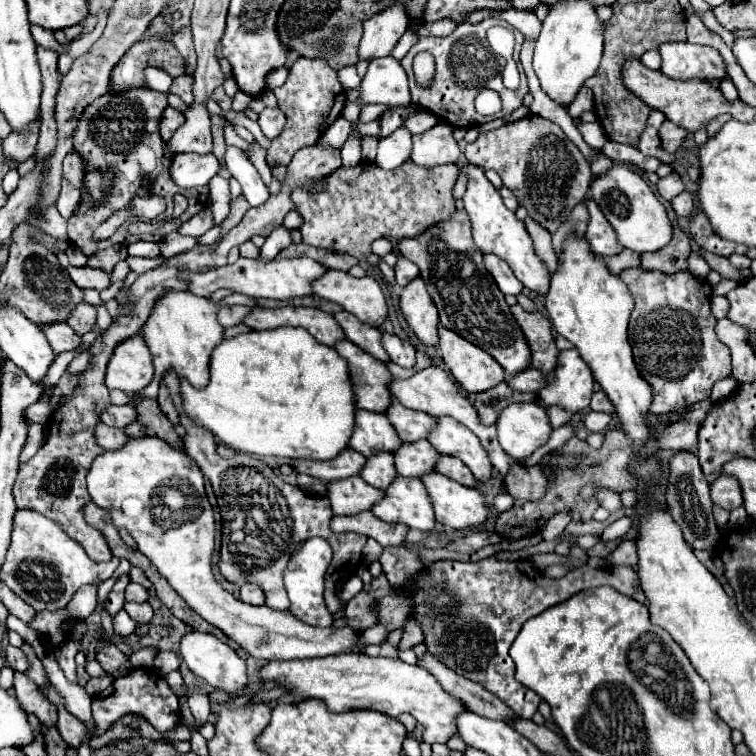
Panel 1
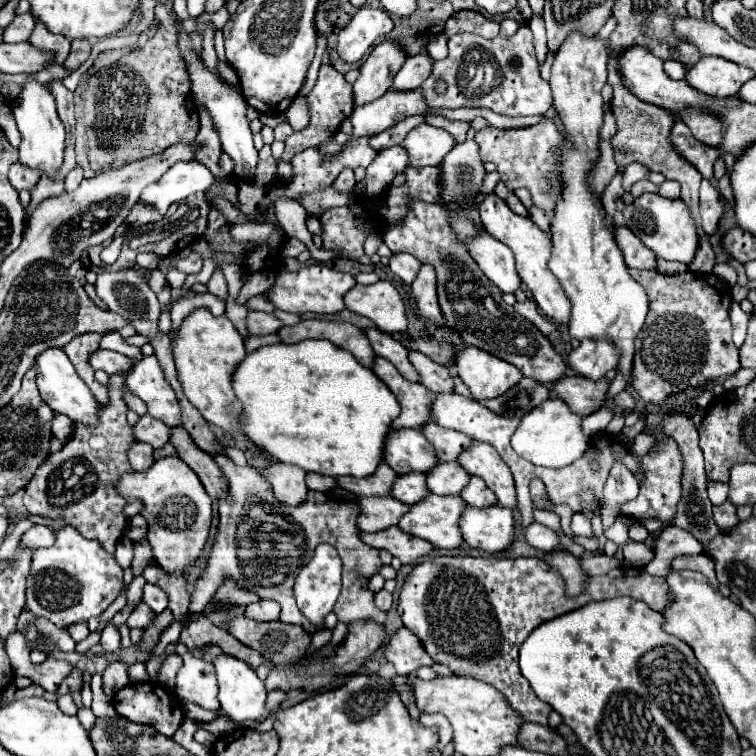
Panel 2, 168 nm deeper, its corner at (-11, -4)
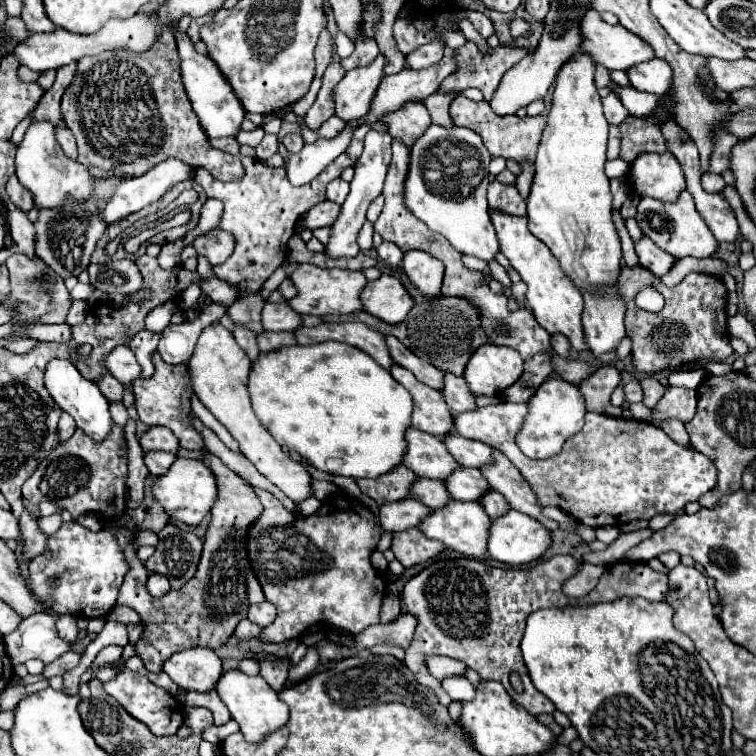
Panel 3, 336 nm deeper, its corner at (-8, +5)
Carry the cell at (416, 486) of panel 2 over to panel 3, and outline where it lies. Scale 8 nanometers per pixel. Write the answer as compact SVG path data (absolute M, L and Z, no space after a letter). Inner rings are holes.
M417 478L417 482L411 488L411 498L423 502L425 506L437 510L443 508L449 502L449 492L443 482L429 480L429 478Z

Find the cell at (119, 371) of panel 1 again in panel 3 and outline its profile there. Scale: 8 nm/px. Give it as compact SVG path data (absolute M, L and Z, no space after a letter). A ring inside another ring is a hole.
M159 354L153 356L153 364L155 364L153 378L149 378L149 380L137 378L133 382L133 392L135 392L135 398L137 398L135 408L139 412L141 422L147 424L147 426L165 426L165 428L169 428L179 438L181 448L187 448L187 450L199 450L199 448L203 448L205 444L203 444L201 434L193 428L191 422L187 422L189 400L193 396L193 390L191 390L191 384L189 384L187 364L179 364L179 366L165 364L159 358Z

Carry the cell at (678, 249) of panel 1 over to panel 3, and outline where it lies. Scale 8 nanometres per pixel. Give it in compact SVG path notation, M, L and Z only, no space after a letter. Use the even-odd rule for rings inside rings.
M629 116L619 124L621 130L621 154L625 162L631 162L641 152L667 152L661 128L657 120Z

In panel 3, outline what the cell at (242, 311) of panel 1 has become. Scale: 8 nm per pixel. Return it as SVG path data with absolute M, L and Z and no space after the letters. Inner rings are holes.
M267 302L261 316L263 316L263 328L273 332L295 332L297 328L303 326L301 314L293 312L293 308L289 308L287 302L277 304Z

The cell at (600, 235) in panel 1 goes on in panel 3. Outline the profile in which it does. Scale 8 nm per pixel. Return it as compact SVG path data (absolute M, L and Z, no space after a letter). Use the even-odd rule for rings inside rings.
M643 236L641 240L635 242L635 250L637 250L637 256L639 256L639 264L643 268L649 268L655 276L667 274L673 268L673 264L677 262L677 258L673 258L671 254L667 254L665 250L661 250L647 236Z

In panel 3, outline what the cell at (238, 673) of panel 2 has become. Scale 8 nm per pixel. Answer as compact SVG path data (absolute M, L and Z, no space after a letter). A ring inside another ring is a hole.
M229 670L221 676L217 682L217 694L225 702L225 706L231 712L231 718L239 724L239 730L243 732L245 740L249 744L257 744L259 740L265 740L265 736L281 730L289 722L289 708L283 700L279 700L277 692L269 688L269 684L261 676L247 676L239 670Z

